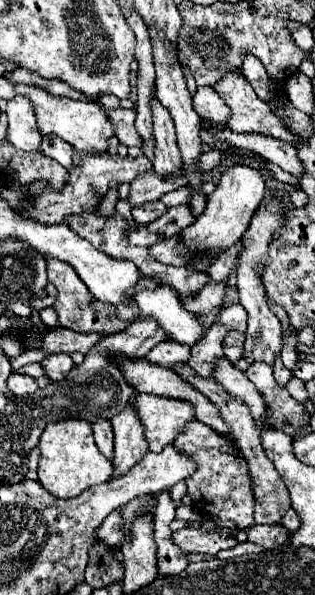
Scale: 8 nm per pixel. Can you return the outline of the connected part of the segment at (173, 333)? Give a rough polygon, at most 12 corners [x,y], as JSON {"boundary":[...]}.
{"boundary":[[169,286],[135,296],[171,340],[193,346],[205,334]]}

